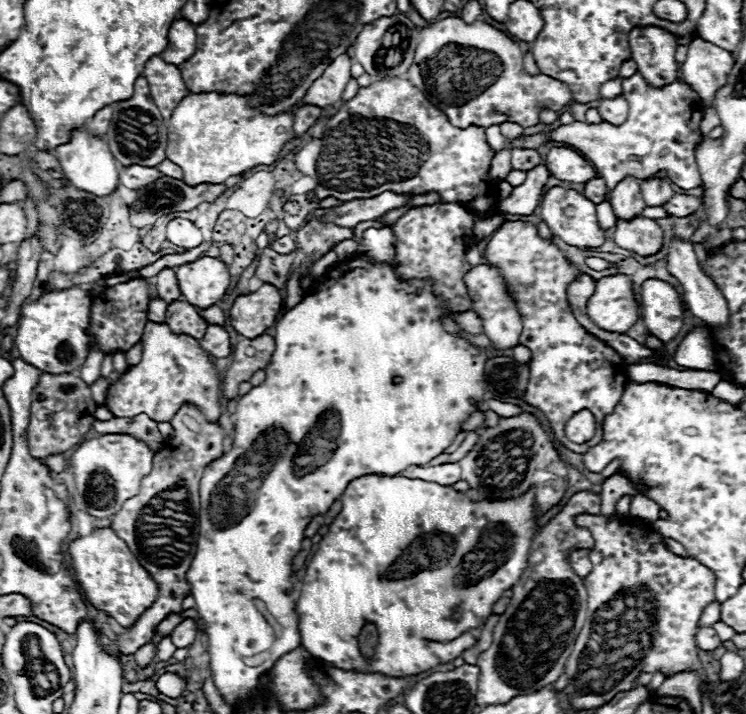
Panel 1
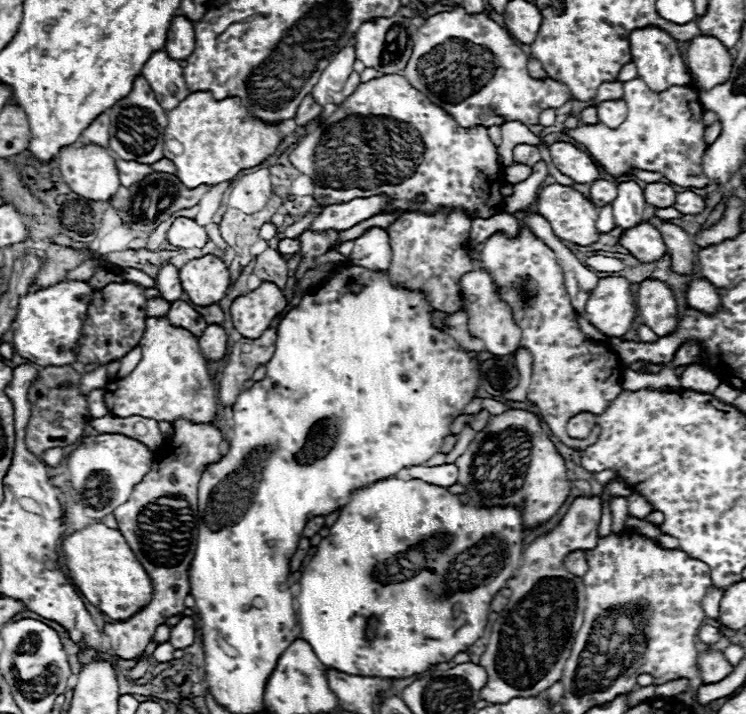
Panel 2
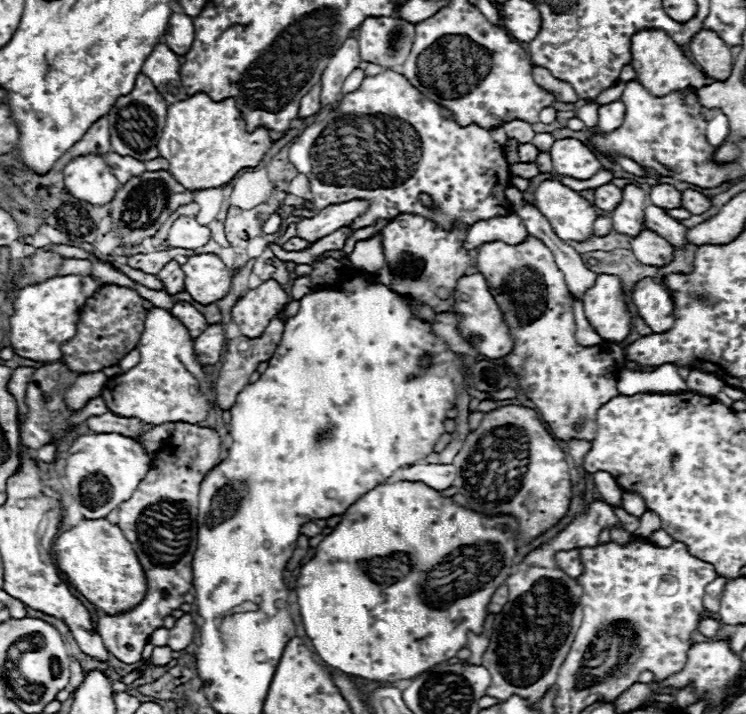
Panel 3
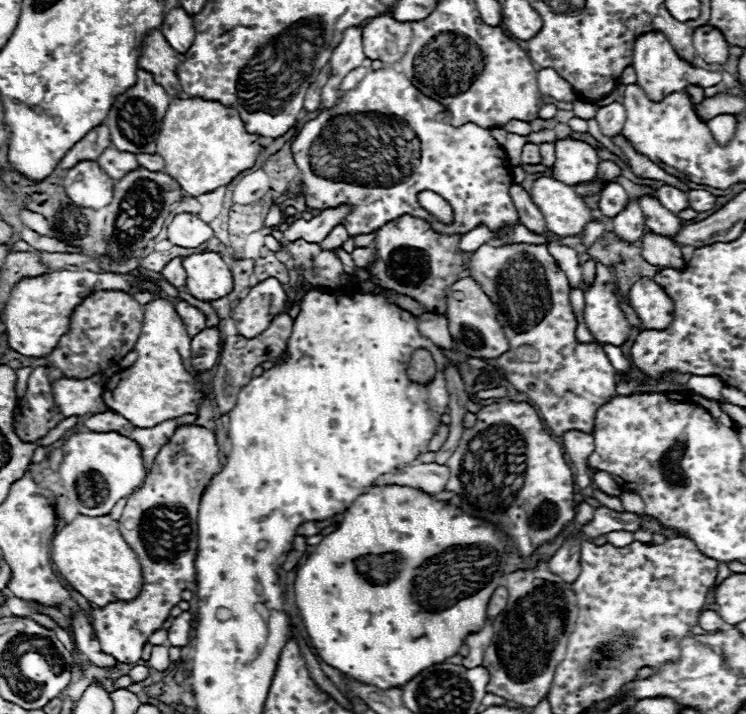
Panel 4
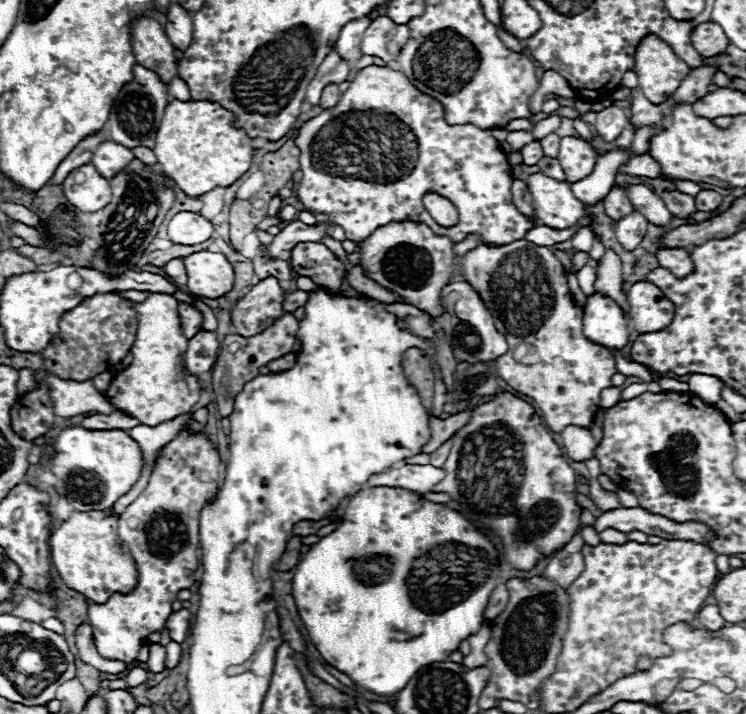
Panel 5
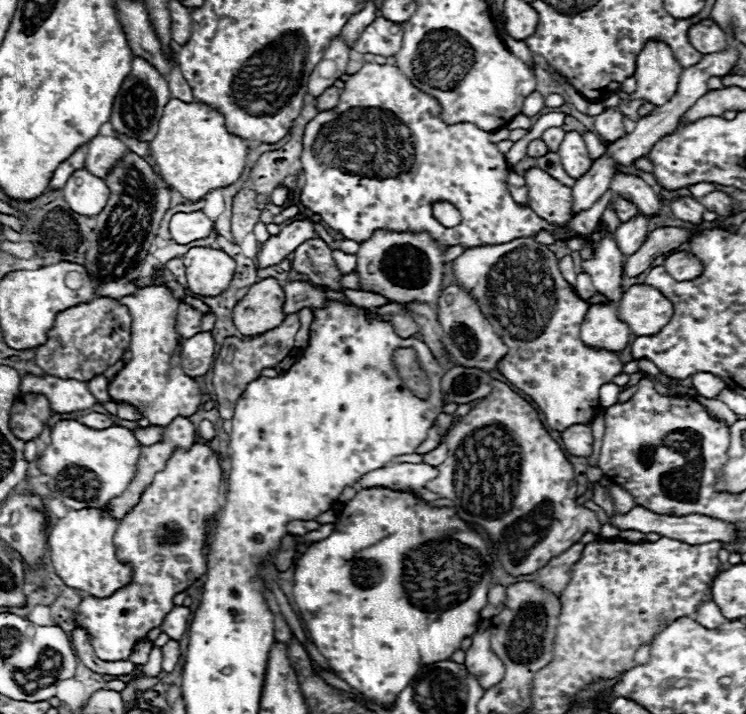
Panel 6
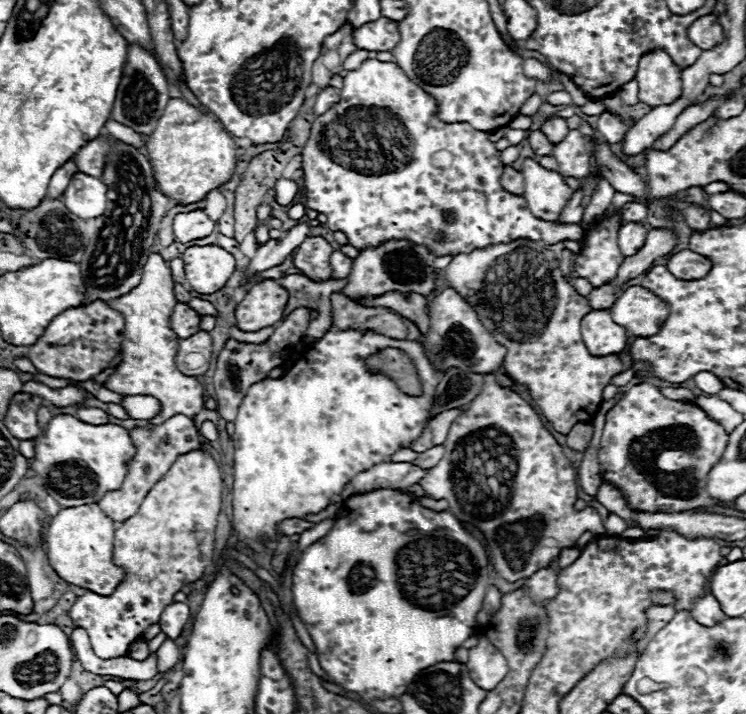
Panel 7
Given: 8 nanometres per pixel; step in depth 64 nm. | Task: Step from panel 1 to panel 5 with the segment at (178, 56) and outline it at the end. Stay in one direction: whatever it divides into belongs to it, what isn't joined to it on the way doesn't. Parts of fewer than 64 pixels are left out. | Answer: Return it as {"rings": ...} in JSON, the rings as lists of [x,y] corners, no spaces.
{"rings":[[[170,4],[168,6],[168,14],[166,14],[166,24],[164,24],[164,32],[168,36],[168,40],[178,48],[178,50],[186,50],[188,44],[192,42],[192,12],[184,10],[180,4]]]}

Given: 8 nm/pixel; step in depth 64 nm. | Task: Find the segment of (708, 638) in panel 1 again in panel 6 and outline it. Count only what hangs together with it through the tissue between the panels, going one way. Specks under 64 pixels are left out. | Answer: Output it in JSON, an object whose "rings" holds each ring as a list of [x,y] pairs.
{"rings":[[[714,600],[702,602],[700,608],[696,610],[696,616],[692,616],[692,618],[704,628],[720,628],[720,624],[726,622],[726,618],[722,616],[722,612]]]}

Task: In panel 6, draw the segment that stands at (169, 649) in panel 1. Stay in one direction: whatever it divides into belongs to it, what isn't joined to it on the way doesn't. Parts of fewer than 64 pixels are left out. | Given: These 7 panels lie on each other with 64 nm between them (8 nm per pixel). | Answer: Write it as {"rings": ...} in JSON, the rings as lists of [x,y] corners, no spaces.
{"rings":[[[152,646],[150,660],[144,666],[144,676],[156,676],[162,672],[162,650],[158,646]]]}

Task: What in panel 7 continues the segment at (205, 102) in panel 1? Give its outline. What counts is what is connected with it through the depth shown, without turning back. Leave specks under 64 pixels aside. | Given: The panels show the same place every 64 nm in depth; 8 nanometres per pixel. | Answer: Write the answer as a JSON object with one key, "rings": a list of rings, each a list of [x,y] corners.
{"rings":[[[170,98],[164,114],[156,122],[156,132],[146,138],[146,148],[160,190],[180,204],[204,200],[210,190],[232,178],[238,164],[238,144],[222,128],[220,120],[214,114],[204,114],[182,98]]]}

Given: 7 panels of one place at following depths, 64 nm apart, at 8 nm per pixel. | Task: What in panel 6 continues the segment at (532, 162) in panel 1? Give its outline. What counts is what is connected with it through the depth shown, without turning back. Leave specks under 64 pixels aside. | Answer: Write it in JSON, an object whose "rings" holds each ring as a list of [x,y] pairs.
{"rings":[[[532,140],[528,144],[528,148],[526,148],[526,156],[530,156],[530,158],[540,158],[544,154],[548,154],[548,148],[546,148],[546,144],[542,140]]]}

